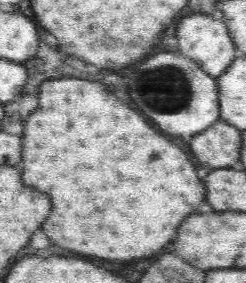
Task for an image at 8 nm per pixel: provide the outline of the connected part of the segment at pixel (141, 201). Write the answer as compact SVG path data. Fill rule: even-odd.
M79 78L45 80L39 86L39 108L31 112L23 126L23 166L25 186L33 186L53 198L53 210L45 226L41 226L51 242L73 252L89 248L87 254L113 262L145 258L159 252L177 236L179 224L205 202L205 188L197 178L195 166L179 146L157 134L143 114L131 110L107 92L103 84ZM71 102L81 110L71 110Z

